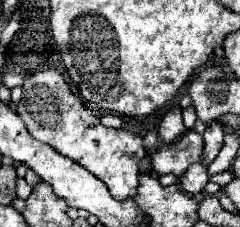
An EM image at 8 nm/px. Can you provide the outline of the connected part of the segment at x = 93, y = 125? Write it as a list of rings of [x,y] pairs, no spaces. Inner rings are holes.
[[[50,67],[30,75],[22,85],[22,99],[16,103],[18,117],[26,123],[28,133],[86,167],[92,175],[106,183],[114,199],[128,199],[138,187],[138,161],[146,155],[142,139],[124,129],[110,129],[100,123],[100,117],[88,111],[58,69]]]

